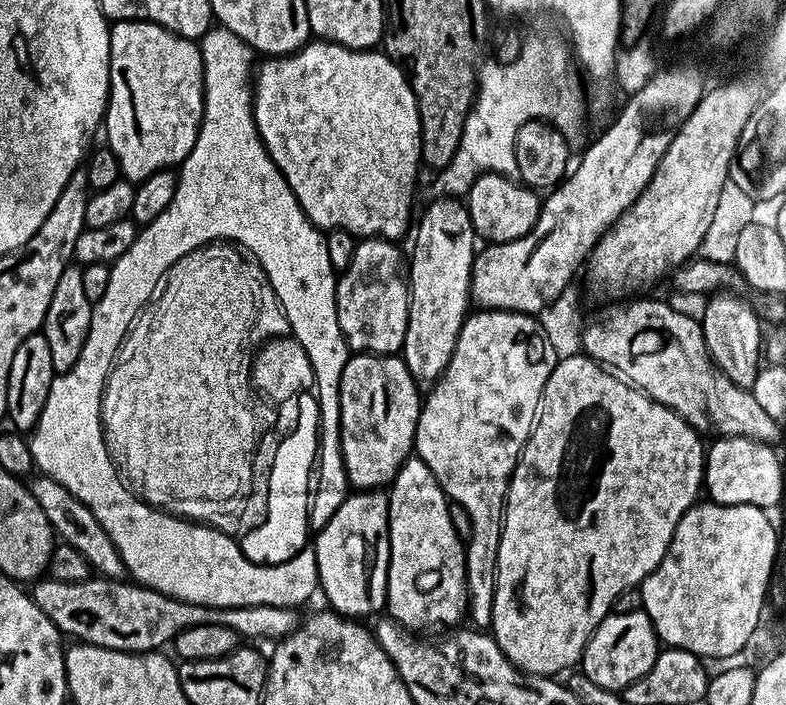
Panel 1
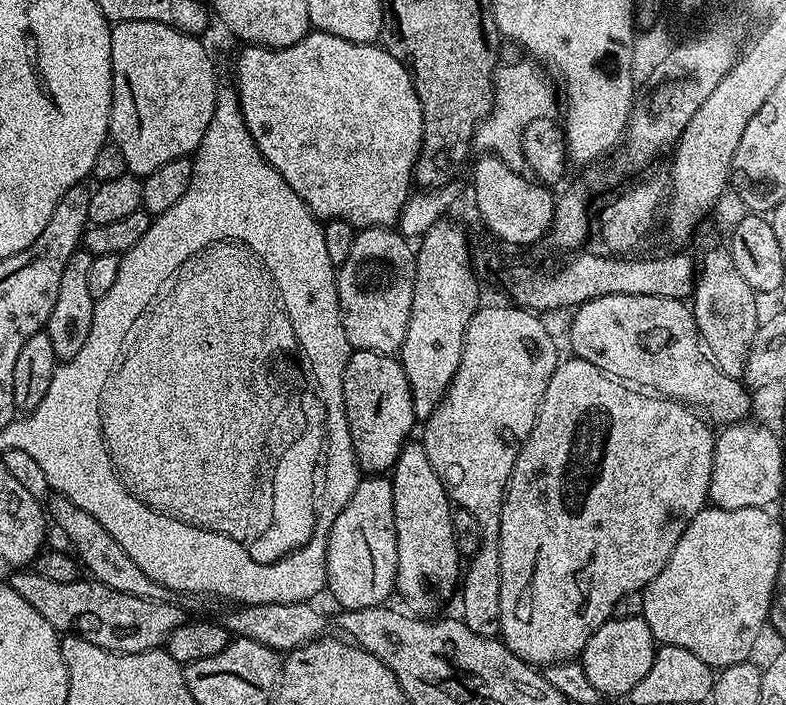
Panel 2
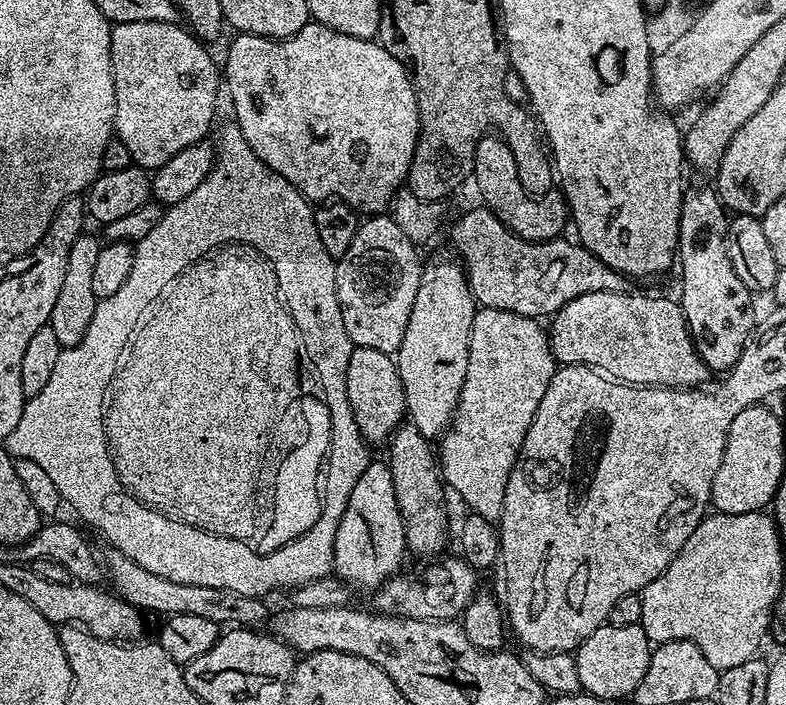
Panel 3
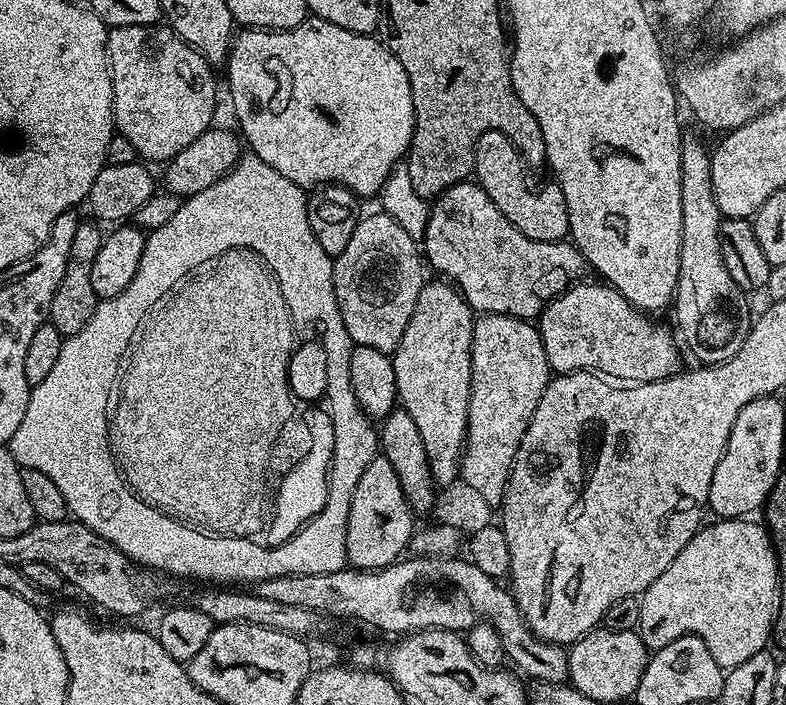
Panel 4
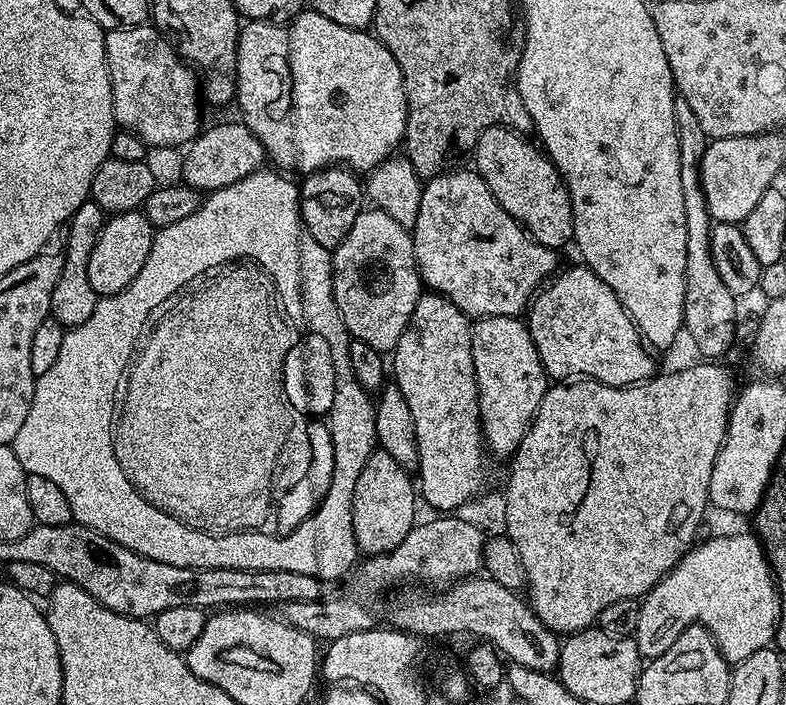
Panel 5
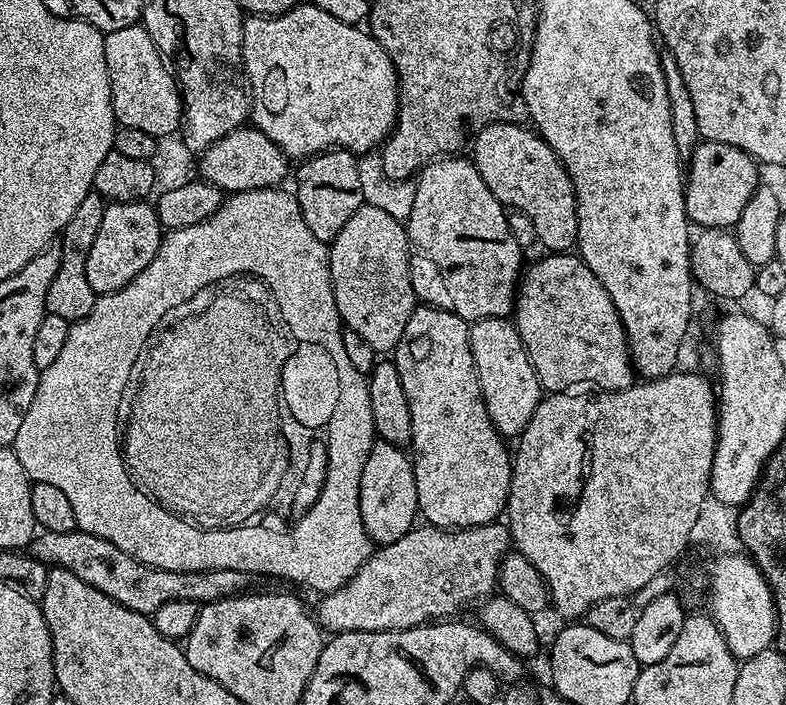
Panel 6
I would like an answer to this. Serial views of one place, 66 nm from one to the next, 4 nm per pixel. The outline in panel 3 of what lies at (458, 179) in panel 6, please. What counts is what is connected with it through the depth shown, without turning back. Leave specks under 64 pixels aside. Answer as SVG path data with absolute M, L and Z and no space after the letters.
M483 206L462 213L452 228L455 255L468 273L468 285L477 305L533 318L551 318L566 302L574 302L582 294L622 292L629 287L629 277L606 266L575 239L564 239L523 240Z

